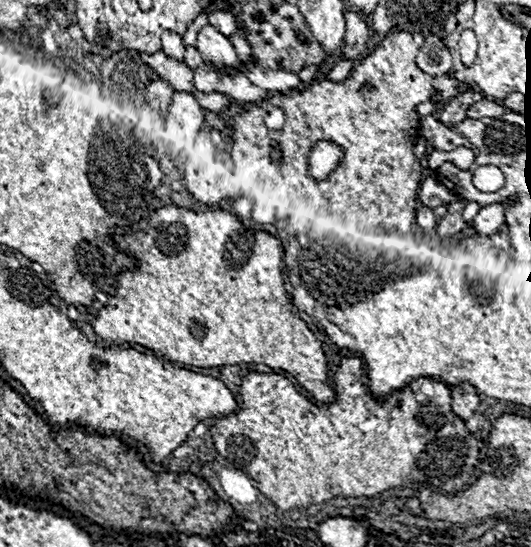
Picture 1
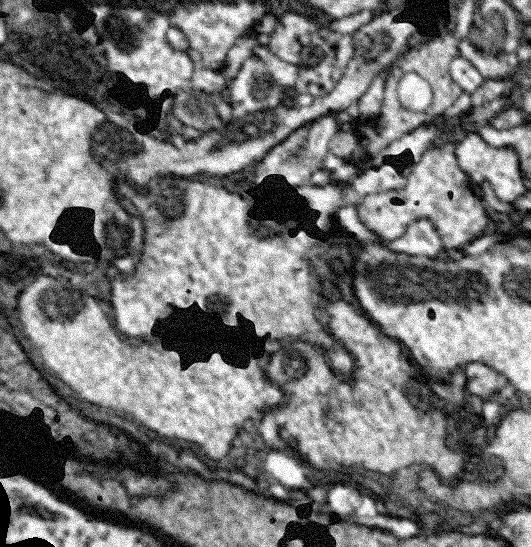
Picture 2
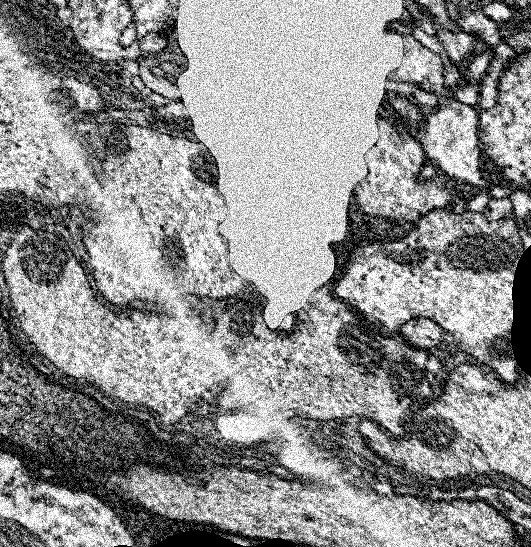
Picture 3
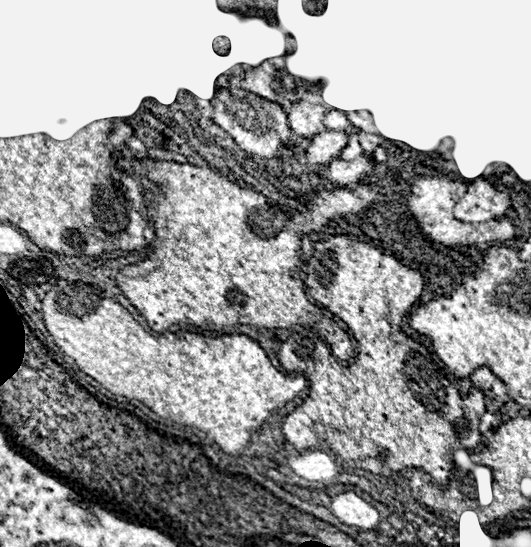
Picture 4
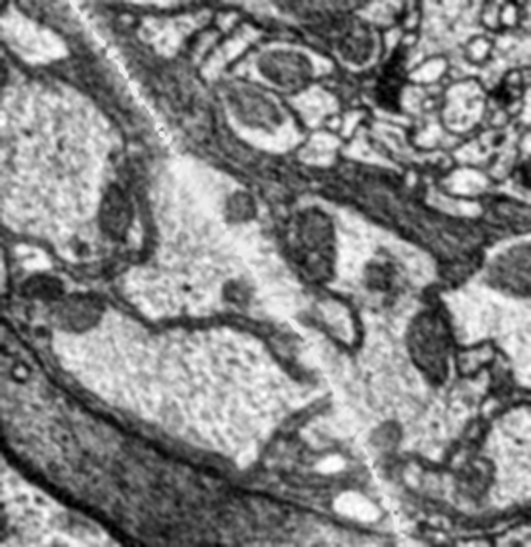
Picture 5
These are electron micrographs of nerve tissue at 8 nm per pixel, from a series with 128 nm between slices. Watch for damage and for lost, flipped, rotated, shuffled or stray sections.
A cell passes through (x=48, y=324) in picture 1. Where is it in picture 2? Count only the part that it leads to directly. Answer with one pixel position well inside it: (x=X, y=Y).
(x=202, y=391)

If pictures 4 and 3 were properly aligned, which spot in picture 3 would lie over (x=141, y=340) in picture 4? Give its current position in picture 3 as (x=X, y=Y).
(x=104, y=317)

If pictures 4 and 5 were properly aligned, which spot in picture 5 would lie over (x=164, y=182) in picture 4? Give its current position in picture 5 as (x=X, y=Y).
(x=162, y=188)

